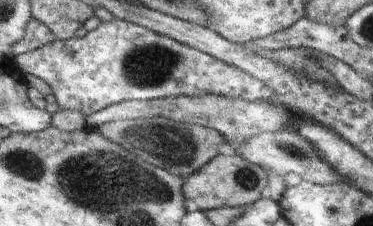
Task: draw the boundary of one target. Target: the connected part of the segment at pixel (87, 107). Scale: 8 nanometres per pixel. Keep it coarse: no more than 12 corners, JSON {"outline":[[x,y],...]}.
{"outline":[[118,16],[16,56],[60,110],[204,94],[258,78]]}

